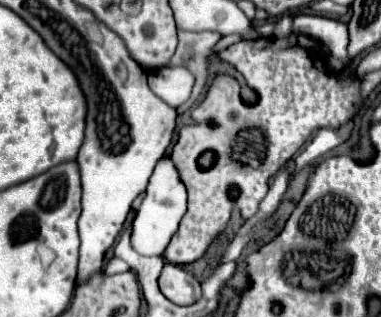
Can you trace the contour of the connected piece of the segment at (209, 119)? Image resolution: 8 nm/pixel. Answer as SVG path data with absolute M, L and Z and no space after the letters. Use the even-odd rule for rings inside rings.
M290 33L288 37L260 37L234 43L218 55L242 73L254 93L254 101L248 103L242 97L238 79L216 77L202 105L192 111L192 119L200 119L200 123L180 129L170 157L188 189L188 215L184 215L164 251L166 261L176 265L198 261L206 253L208 245L226 229L234 205L242 219L254 217L268 193L270 179L294 157L306 139L318 129L346 125L362 105L360 77L342 77L330 71L324 49L320 55L320 47L316 49L316 41L310 37L298 33ZM204 151L214 153L210 167L198 163ZM230 189L238 189L236 199L230 197Z

